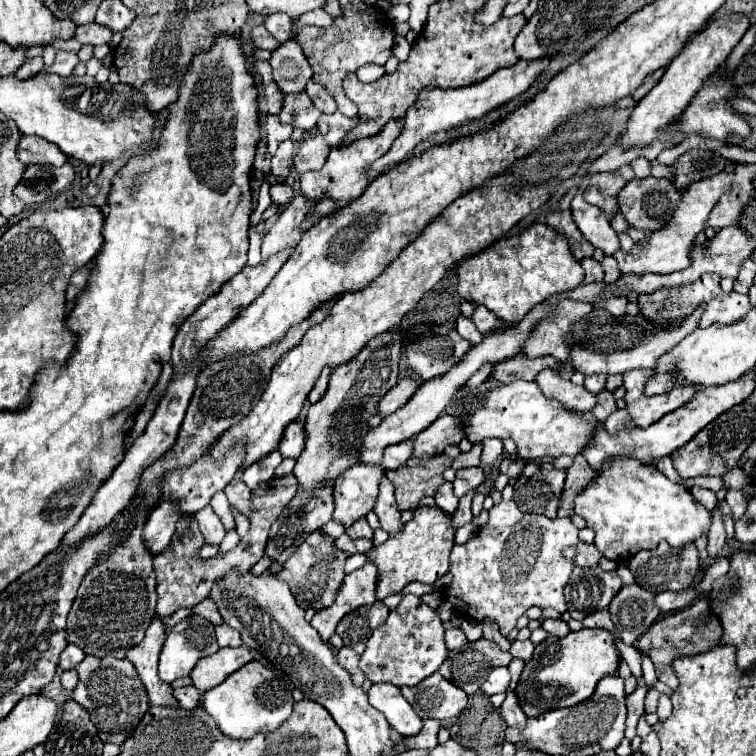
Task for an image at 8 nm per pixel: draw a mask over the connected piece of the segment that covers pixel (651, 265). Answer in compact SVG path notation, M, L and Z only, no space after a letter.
M722 171L718 175L712 177L704 177L696 183L692 183L686 193L682 195L680 205L676 207L674 219L670 221L670 225L666 225L664 229L660 229L658 233L650 235L650 243L646 247L642 247L640 243L636 245L636 251L624 253L622 249L614 253L614 259L618 261L618 267L622 273L674 273L674 271L682 271L690 265L692 261L692 247L694 247L694 239L700 231L706 229L706 219L710 215L710 211L714 209L714 205L720 201L720 197L730 191L732 187L732 179L734 173Z

